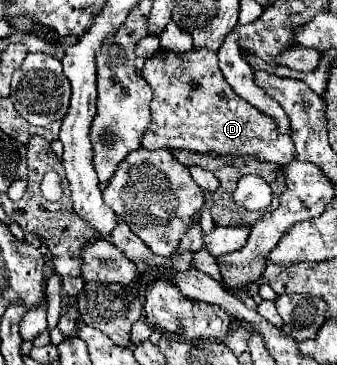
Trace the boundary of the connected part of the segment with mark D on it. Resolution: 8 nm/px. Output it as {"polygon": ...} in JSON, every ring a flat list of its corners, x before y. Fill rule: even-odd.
{"polygon":[[190,49,186,53,166,53,158,51,152,57,146,59,142,77,152,87,152,123,150,129,142,135,142,147,144,149,190,149,198,153,220,153,220,155,254,155,262,161,272,161,278,165,286,165,294,159,294,143,292,137,278,135,276,121,268,115,254,109,250,103,242,101,232,87,226,83,216,53,210,53,208,49]]}

